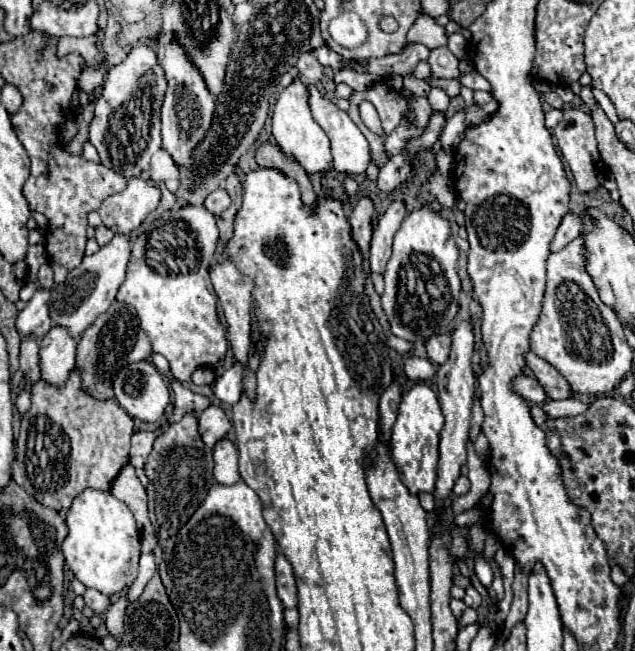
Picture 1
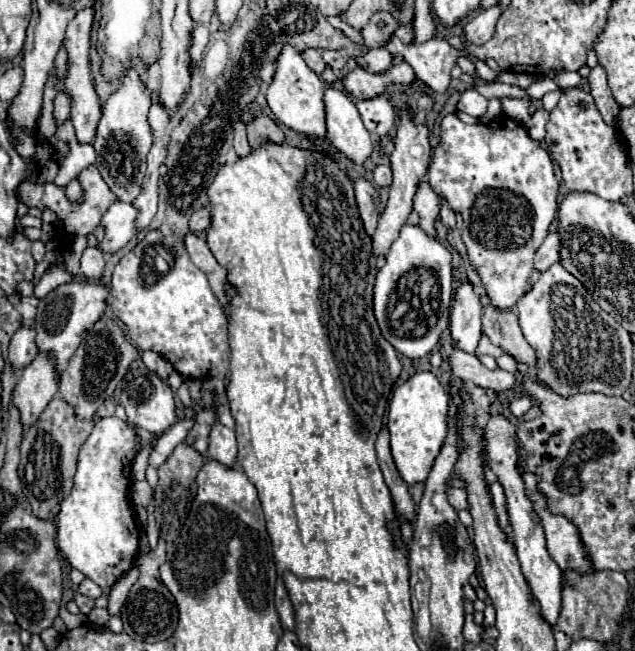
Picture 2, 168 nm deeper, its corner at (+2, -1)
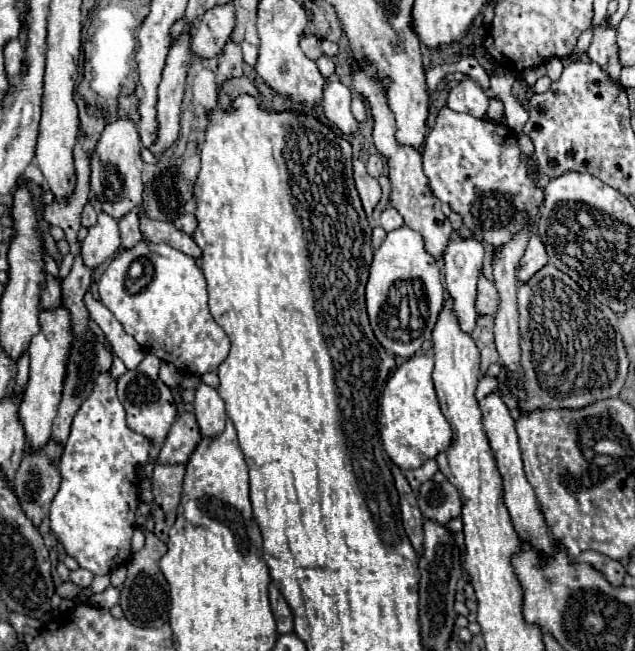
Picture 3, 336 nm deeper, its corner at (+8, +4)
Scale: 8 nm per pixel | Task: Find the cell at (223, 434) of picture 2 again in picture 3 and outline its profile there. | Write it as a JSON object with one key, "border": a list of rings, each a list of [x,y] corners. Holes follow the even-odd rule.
{"border":[[[199,385],[195,391],[195,417],[203,437],[219,437],[225,429],[225,403],[213,387]]]}

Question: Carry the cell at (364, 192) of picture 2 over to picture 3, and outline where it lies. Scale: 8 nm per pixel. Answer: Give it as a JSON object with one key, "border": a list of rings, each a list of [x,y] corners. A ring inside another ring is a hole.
{"border":[[[353,161],[353,179],[363,203],[363,209],[367,213],[367,217],[373,213],[377,201],[381,199],[381,187],[377,183],[377,179],[373,179],[367,171],[365,165],[361,161]]]}

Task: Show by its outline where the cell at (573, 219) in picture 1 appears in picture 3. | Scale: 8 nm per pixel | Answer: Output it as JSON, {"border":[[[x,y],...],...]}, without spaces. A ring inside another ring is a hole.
{"border":[[[531,235],[529,245],[527,245],[527,249],[525,249],[525,255],[521,257],[517,275],[519,275],[521,281],[527,281],[527,279],[531,279],[539,269],[543,269],[547,263],[549,263],[549,257],[547,257],[545,247],[541,245],[541,239],[539,239],[537,235]]]}

